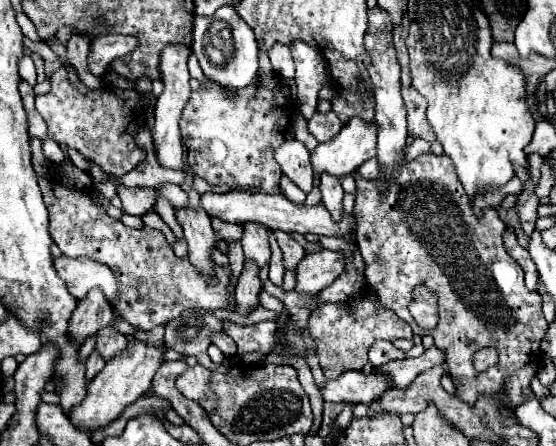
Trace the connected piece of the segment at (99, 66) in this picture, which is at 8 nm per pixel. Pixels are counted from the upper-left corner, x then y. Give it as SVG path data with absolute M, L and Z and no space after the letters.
M100 35L92 39L88 53L88 71L94 75L106 73L110 61L130 53L136 45L138 41L132 35Z

